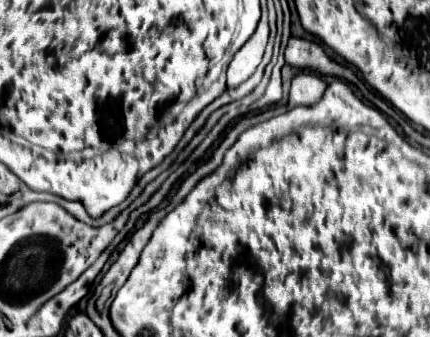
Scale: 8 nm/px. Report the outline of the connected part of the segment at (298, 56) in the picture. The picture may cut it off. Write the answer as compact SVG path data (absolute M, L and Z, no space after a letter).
M291 36L284 52L284 59L286 64L294 68L312 68L320 74L338 76L338 78L344 78L346 82L352 82L352 70L342 68L340 64L330 60L324 48L316 42Z

